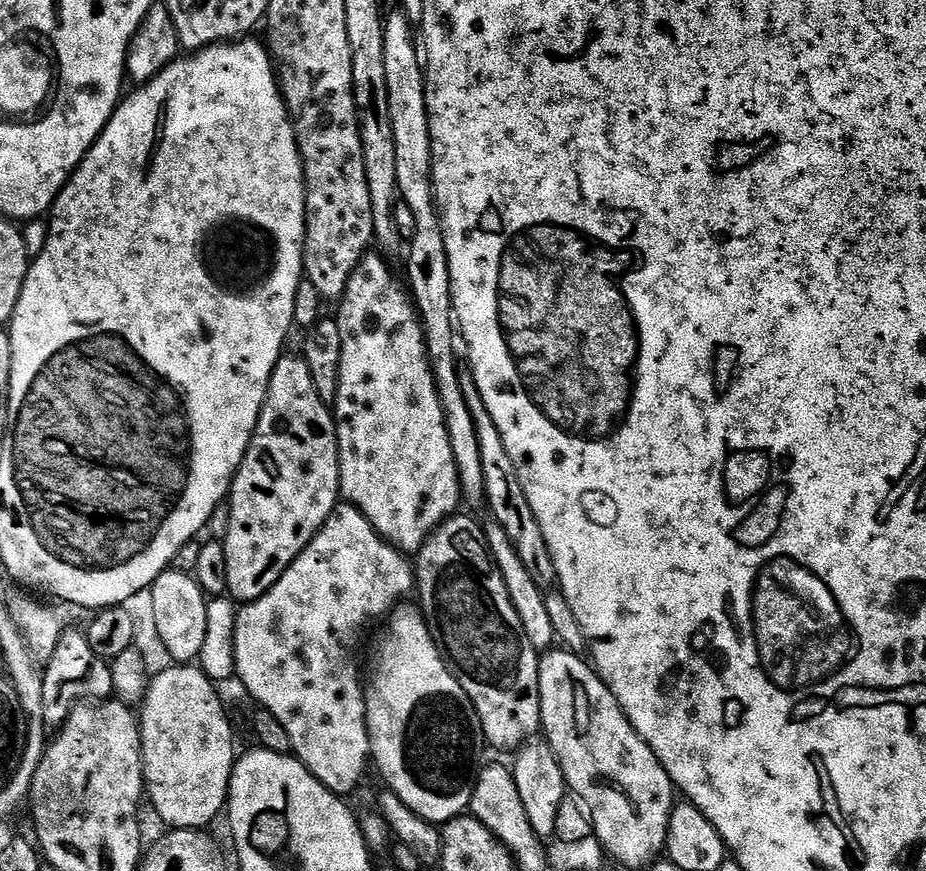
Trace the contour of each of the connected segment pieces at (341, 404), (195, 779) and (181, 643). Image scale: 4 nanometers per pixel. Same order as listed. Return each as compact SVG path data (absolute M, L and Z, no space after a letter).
M365 255L354 270L338 301L340 313L334 316L340 331L340 373L334 401L340 451L340 495L353 504L393 548L416 554L443 520L457 515L462 479L450 446L450 434L415 303L407 291L400 292L391 266L382 257L372 255Z
M172 666L151 677L138 712L140 754L144 758L144 786L152 808L168 823L169 829L207 829L216 815L225 811L232 767L238 751L232 741L232 724L224 713L224 704L216 693L217 685L199 666Z
M169 570L152 583L153 616L155 635L176 662L192 662L199 657L206 639L209 597L200 588L195 575Z

